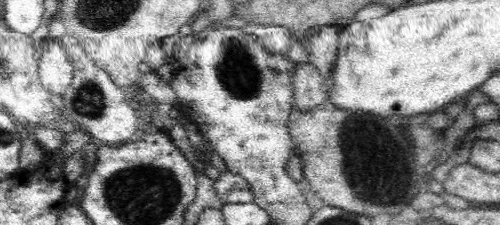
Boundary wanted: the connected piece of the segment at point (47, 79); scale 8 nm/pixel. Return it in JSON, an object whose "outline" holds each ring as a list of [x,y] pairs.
{"outline":[[[45,36],[41,52],[43,53],[38,59],[38,72],[42,85],[51,95],[62,96],[71,86],[73,66],[57,38]]]}

